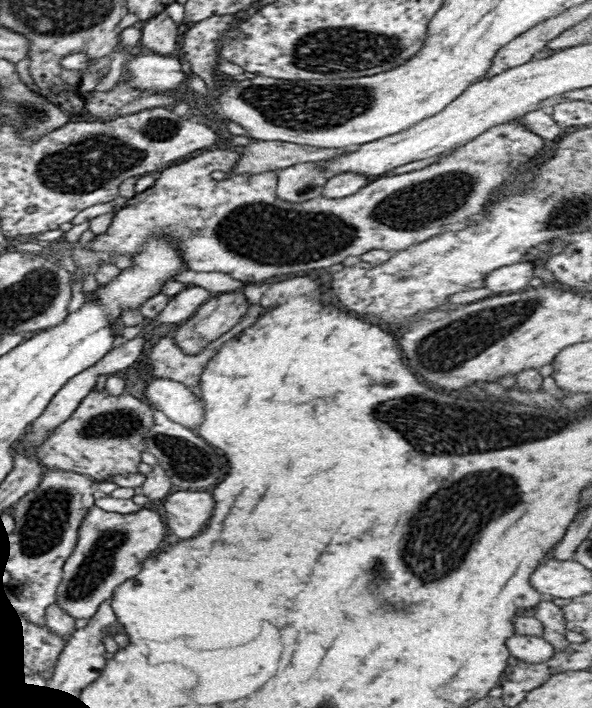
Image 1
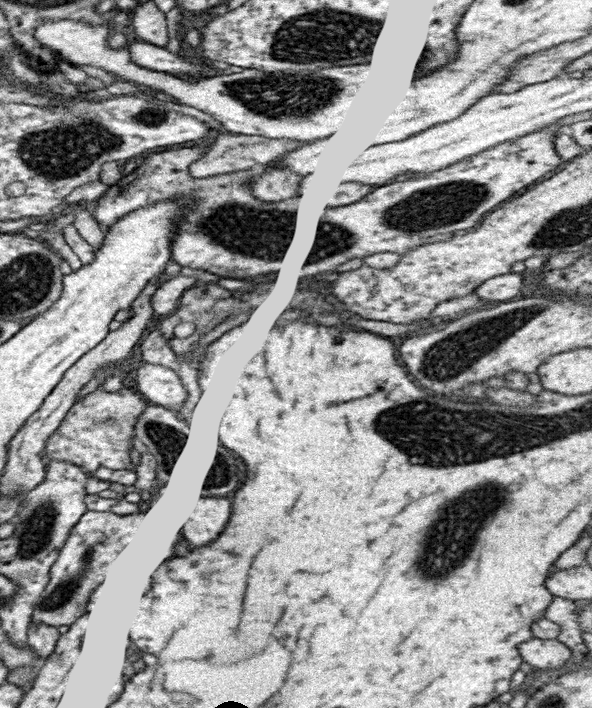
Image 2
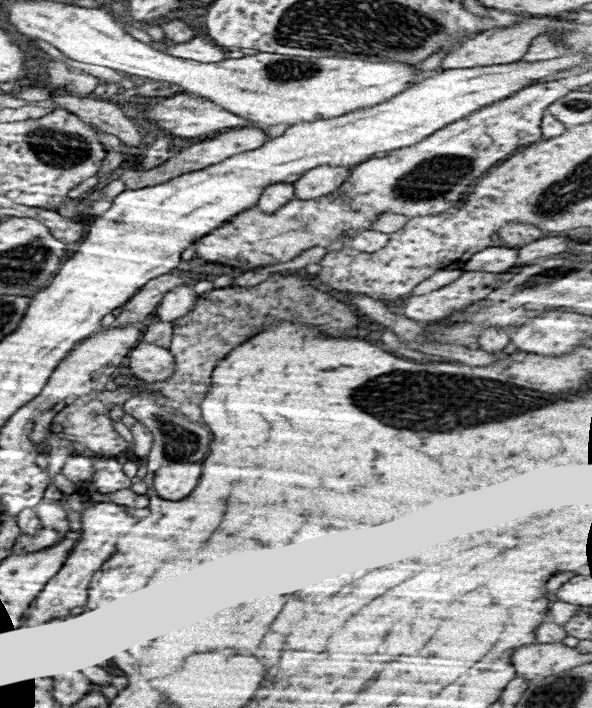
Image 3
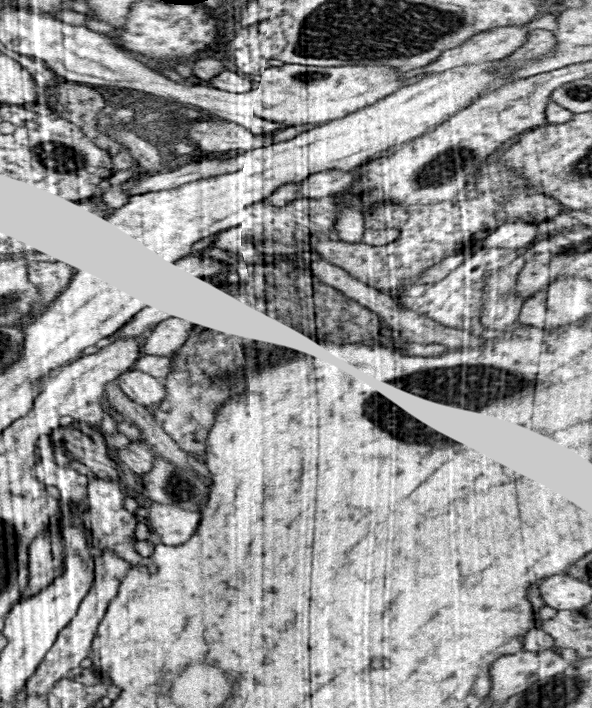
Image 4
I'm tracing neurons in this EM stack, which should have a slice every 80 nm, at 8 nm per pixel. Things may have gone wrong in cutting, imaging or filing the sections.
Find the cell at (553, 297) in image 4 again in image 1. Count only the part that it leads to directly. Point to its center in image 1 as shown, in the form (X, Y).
(591, 366)

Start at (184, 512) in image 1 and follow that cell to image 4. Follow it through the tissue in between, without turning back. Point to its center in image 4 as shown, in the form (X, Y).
(173, 525)

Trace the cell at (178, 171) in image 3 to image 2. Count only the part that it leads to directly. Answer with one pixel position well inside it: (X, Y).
(230, 153)

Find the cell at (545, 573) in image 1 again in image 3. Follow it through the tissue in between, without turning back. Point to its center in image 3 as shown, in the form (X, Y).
(584, 592)

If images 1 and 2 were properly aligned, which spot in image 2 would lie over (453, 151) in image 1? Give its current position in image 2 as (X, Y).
(464, 163)

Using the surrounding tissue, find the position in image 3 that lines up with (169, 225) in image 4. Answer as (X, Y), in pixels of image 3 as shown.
(158, 229)

